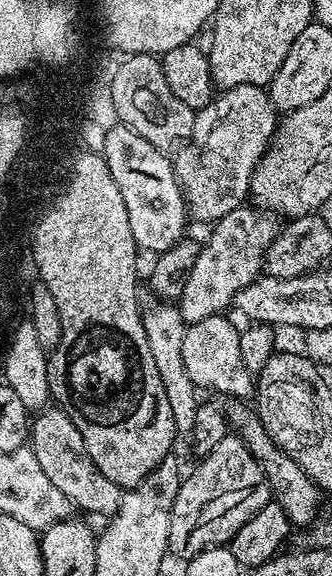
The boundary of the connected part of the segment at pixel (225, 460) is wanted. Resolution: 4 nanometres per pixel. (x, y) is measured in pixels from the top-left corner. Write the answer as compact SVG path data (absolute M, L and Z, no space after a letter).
M229 433L224 439L217 441L217 445L213 445L210 453L202 456L198 462L199 464L192 469L191 476L188 479L186 476L180 482L179 492L173 501L173 509L169 517L169 541L167 542L167 550L172 556L185 545L191 531L195 529L195 505L205 507L207 501L211 501L211 497L219 491L245 489L257 481L260 473L261 477L267 477L261 465L253 457L253 453L249 453L247 444L235 433Z

